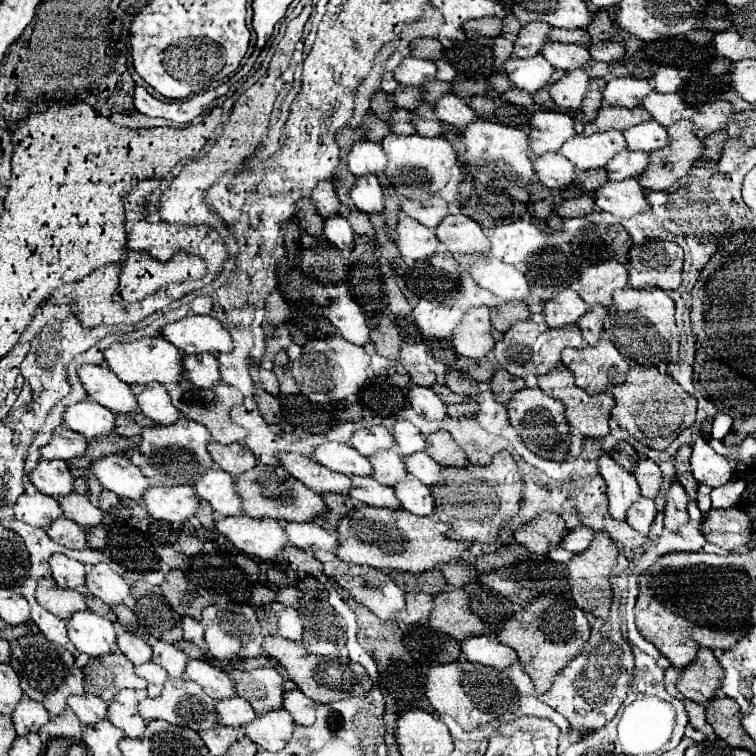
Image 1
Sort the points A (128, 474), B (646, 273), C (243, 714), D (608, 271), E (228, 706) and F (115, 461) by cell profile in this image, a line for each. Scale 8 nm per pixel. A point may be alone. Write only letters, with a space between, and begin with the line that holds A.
A F
B
C E
D

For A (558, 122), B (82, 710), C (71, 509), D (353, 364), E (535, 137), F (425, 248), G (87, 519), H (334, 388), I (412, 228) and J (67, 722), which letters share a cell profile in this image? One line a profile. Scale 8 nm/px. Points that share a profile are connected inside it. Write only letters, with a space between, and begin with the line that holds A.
A E
B
C G
D H
F I
J

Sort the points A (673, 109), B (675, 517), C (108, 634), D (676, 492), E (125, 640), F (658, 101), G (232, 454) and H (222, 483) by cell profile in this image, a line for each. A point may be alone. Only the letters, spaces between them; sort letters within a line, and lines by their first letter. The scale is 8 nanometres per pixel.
A F
B D
C
E
G
H

